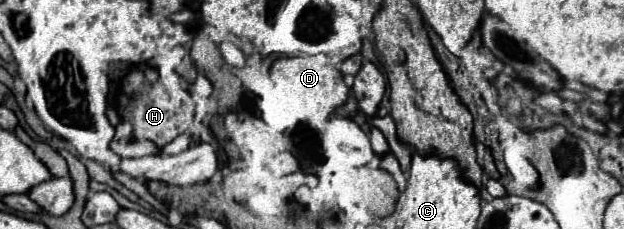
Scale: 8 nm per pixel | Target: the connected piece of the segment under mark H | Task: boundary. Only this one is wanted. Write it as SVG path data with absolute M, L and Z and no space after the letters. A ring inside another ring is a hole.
M135 67L129 71L129 75L121 83L121 117L125 117L133 127L135 127L135 137L137 139L151 139L157 143L157 147L167 145L173 141L179 133L187 129L187 123L191 123L194 118L195 104L187 91L177 88L173 91L173 96L169 98L167 91L159 85L159 75L151 67Z

